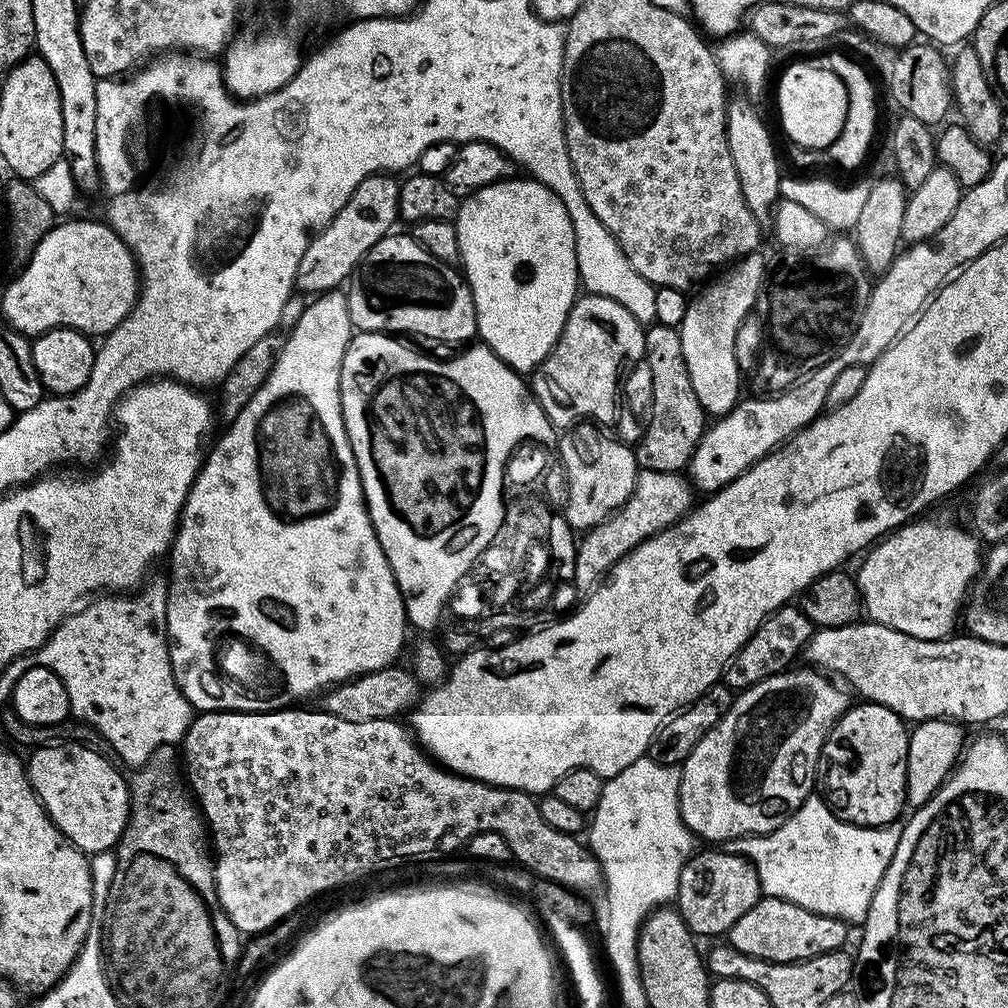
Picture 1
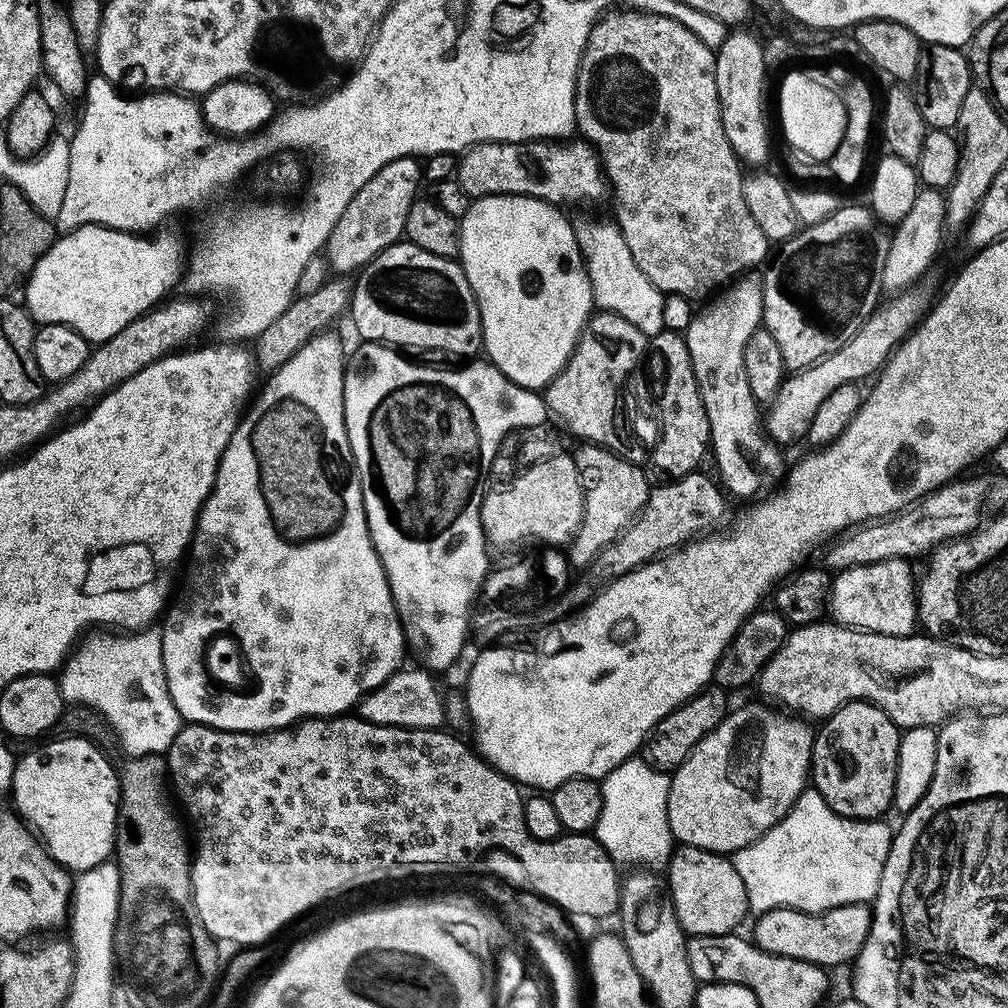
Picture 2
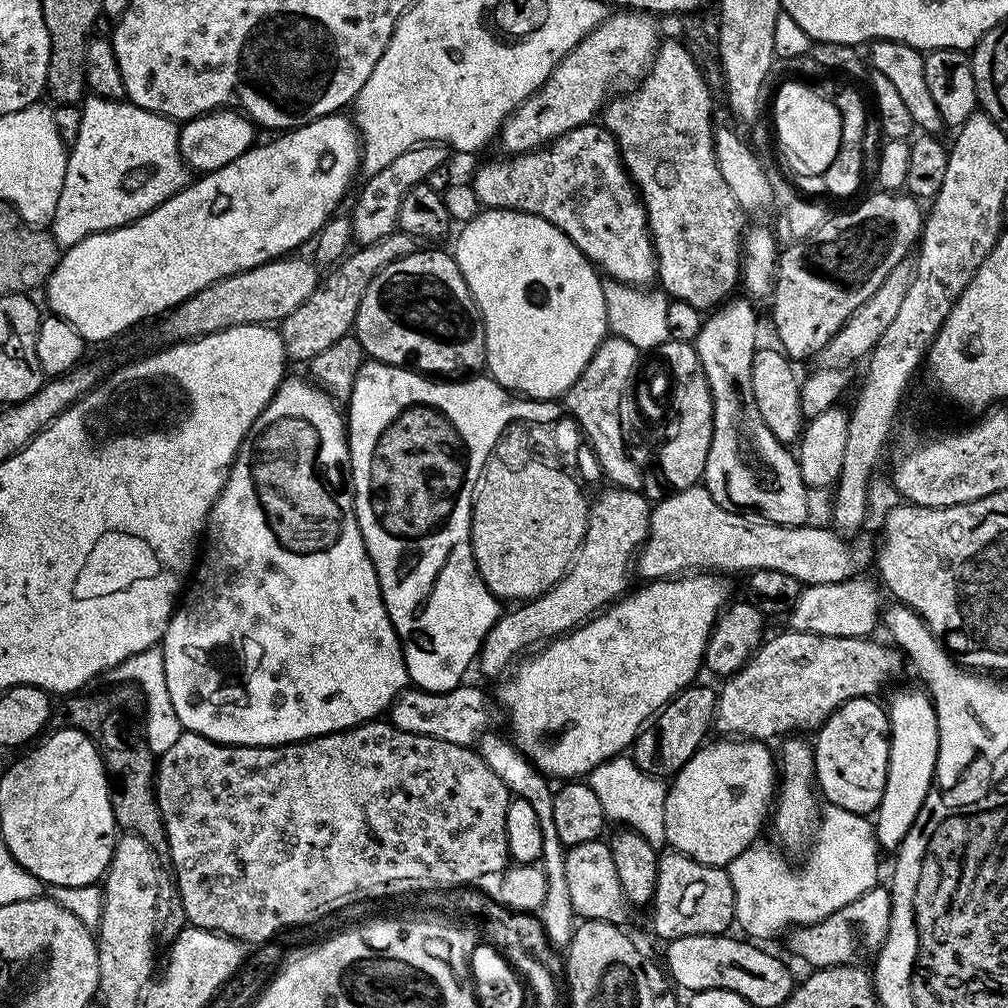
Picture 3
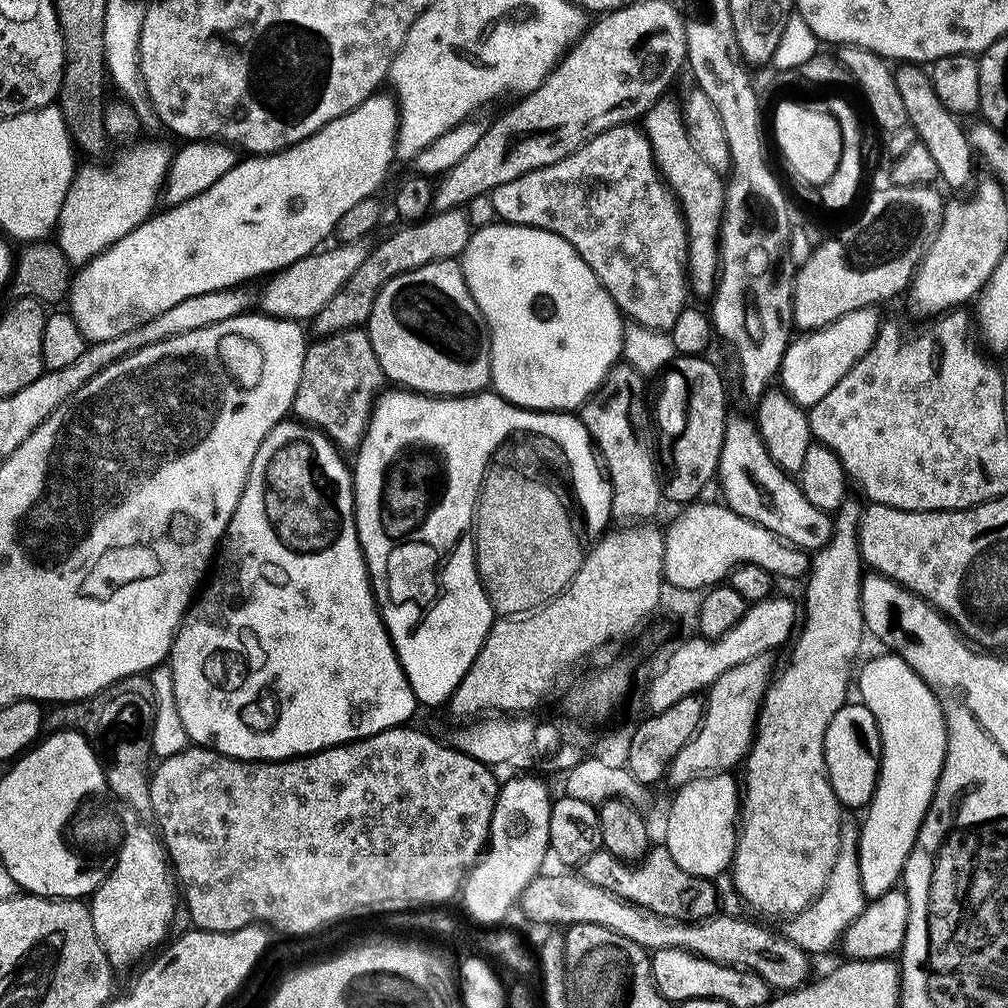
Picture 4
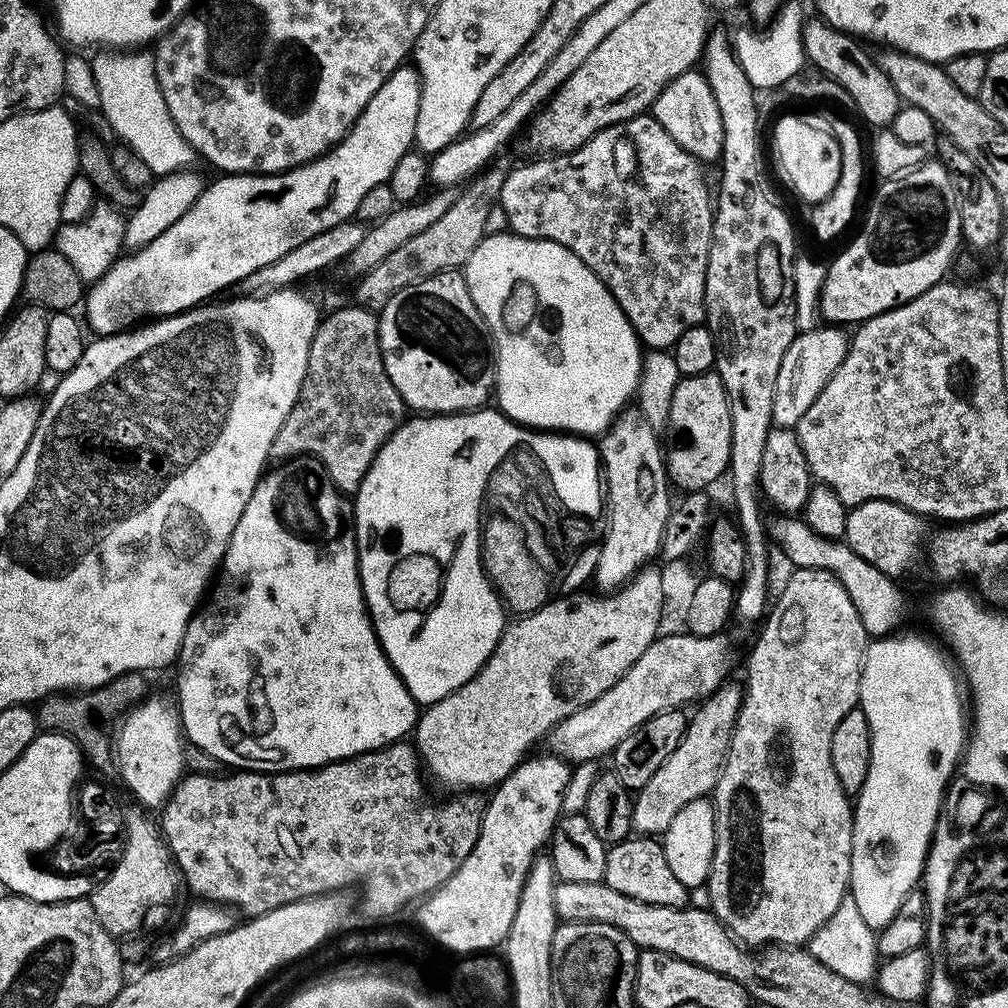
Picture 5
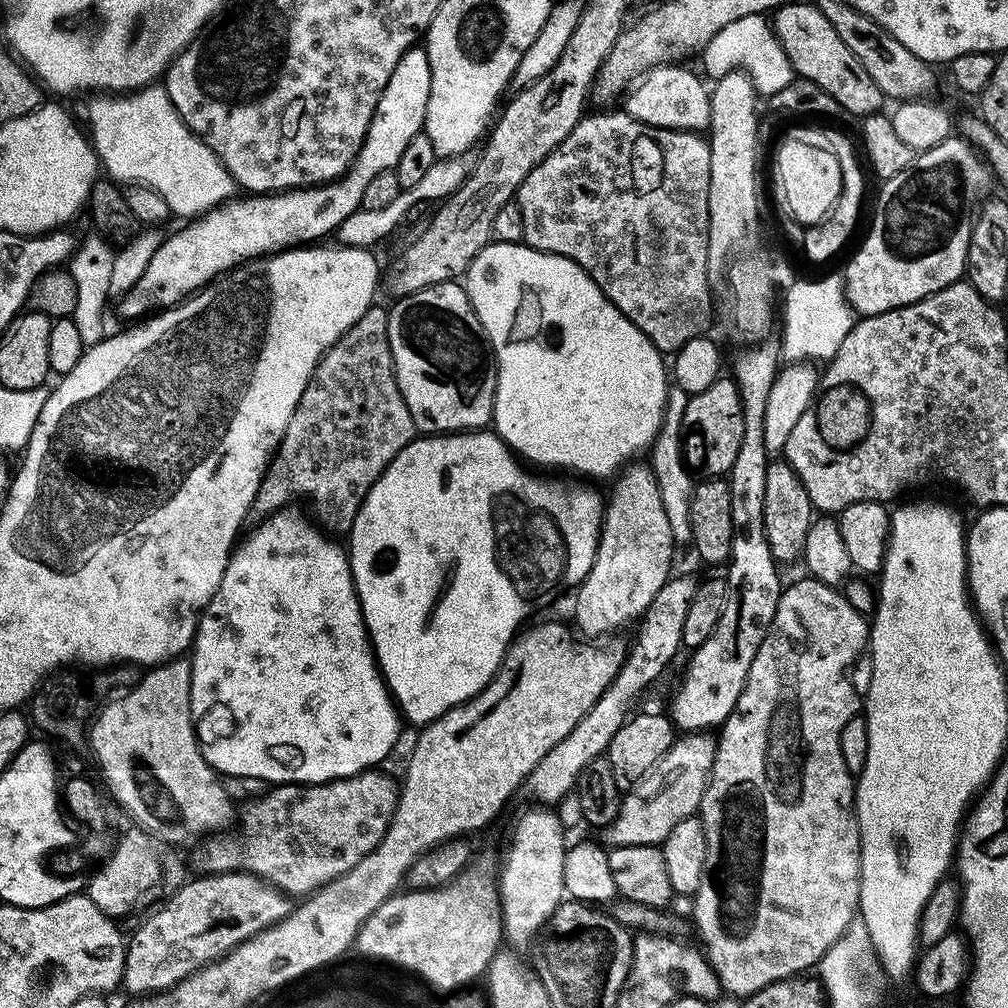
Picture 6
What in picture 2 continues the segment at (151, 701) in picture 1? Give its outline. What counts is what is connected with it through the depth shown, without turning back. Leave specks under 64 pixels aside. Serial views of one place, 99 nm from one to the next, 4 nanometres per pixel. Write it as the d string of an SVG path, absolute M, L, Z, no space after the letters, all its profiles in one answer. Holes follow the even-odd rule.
M149 626L143 630L132 630L127 634L117 634L112 630L96 630L85 635L75 649L68 653L58 672L60 693L69 705L84 705L92 708L105 725L116 731L122 747L129 757L155 756L167 753L168 747L180 733L182 721L170 698L166 686L166 674L162 662L162 631L159 627Z

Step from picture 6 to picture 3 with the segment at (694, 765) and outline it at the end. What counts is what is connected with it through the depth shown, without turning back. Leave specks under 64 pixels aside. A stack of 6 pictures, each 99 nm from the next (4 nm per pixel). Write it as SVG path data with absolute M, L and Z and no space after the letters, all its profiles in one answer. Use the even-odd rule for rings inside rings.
M783 630L777 636L769 635L748 662L719 685L716 698L717 733L728 738L771 741L771 736L796 734L799 728L819 729L835 708L841 708L853 696L875 697L896 675L906 660L895 647L879 644L876 638L855 636L819 636L813 632Z

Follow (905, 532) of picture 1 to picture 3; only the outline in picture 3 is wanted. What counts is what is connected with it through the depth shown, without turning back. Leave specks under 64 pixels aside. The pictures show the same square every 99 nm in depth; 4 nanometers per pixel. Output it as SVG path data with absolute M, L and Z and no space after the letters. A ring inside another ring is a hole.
M853 578L833 584L810 584L800 589L800 596L787 613L787 627L793 632L813 632L819 636L871 637L882 620L881 589L865 578Z

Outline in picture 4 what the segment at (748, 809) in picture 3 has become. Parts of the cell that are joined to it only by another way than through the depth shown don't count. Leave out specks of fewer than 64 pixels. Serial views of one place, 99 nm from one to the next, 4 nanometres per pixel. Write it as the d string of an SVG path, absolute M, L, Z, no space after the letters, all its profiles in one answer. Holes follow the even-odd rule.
M727 771L695 776L675 789L676 797L664 820L662 847L670 850L670 858L674 858L686 874L717 878L732 867L742 795L741 785L732 775L731 771Z

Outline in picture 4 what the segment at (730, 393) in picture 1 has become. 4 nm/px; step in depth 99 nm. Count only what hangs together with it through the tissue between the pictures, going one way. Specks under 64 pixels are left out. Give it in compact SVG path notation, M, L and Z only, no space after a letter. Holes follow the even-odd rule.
M729 415L726 434L722 442L718 485L724 491L723 503L734 509L742 518L758 526L766 526L779 540L795 548L819 550L832 537L833 517L810 506L806 494L802 494L799 483L781 471L770 458L755 423L744 416Z

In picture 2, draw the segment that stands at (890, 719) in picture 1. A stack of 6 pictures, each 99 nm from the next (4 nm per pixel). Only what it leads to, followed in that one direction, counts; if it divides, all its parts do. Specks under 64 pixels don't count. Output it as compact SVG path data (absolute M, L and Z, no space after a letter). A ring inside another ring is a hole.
M851 700L849 704L843 704L833 716L819 725L812 741L810 780L839 816L854 820L879 820L887 808L893 807L901 735L896 723L878 705L869 704L866 700Z

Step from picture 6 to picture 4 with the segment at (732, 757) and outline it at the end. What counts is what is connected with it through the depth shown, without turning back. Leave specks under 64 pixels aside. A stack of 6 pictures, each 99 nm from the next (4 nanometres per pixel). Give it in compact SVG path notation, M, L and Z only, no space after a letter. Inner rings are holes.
M845 499L844 505L834 514L832 537L811 557L806 573L808 585L804 588L804 604L802 600L802 623L791 641L788 665L768 681L764 701L760 703L760 714L756 718L756 734L748 747L748 755L742 761L744 780L742 776L740 818L730 877L737 894L757 912L757 917L791 918L806 910L826 886L830 870L840 853L842 805L826 774L824 739L830 718L834 718L849 699L848 683L854 680L852 663L860 652L860 643L866 640L860 609L862 561L858 530L862 504L859 499L852 499Z

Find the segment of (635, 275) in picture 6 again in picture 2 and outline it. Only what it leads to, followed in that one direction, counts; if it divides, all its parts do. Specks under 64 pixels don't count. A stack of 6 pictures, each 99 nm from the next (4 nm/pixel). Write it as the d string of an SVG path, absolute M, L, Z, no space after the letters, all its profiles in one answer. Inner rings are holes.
M583 138L555 140L525 140L522 144L507 144L487 140L464 149L456 165L454 177L477 200L494 194L533 196L557 206L564 204L596 204L607 197L610 185L595 148Z

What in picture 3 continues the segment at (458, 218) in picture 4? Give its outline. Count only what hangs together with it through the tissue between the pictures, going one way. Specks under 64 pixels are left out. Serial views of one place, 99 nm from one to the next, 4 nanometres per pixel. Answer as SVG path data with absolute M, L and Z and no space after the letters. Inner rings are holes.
M394 231L386 238L382 238L373 244L366 244L349 251L338 264L335 265L317 284L314 294L294 310L284 320L279 321L278 331L284 339L284 350L289 357L296 360L310 362L326 346L334 346L346 335L353 331L356 315L360 309L362 298L366 294L366 286L370 286L372 279L376 277L390 262L398 258L406 258L410 253L417 251L418 244L413 237L402 231Z

